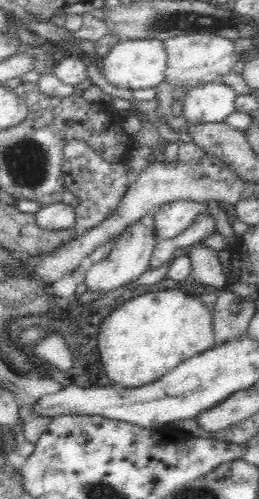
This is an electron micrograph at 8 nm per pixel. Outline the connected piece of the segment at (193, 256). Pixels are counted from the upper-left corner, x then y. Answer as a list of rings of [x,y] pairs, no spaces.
[[[195,242],[184,249],[192,265],[191,274],[196,282],[208,284],[216,290],[225,288],[228,283],[227,270],[222,265],[217,250],[208,248],[201,242]]]

